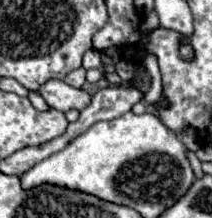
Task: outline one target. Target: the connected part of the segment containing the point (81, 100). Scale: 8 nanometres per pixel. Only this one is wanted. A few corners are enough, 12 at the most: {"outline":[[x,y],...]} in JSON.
{"outline":[[51,79],[37,91],[49,107],[85,109],[91,95]]}

